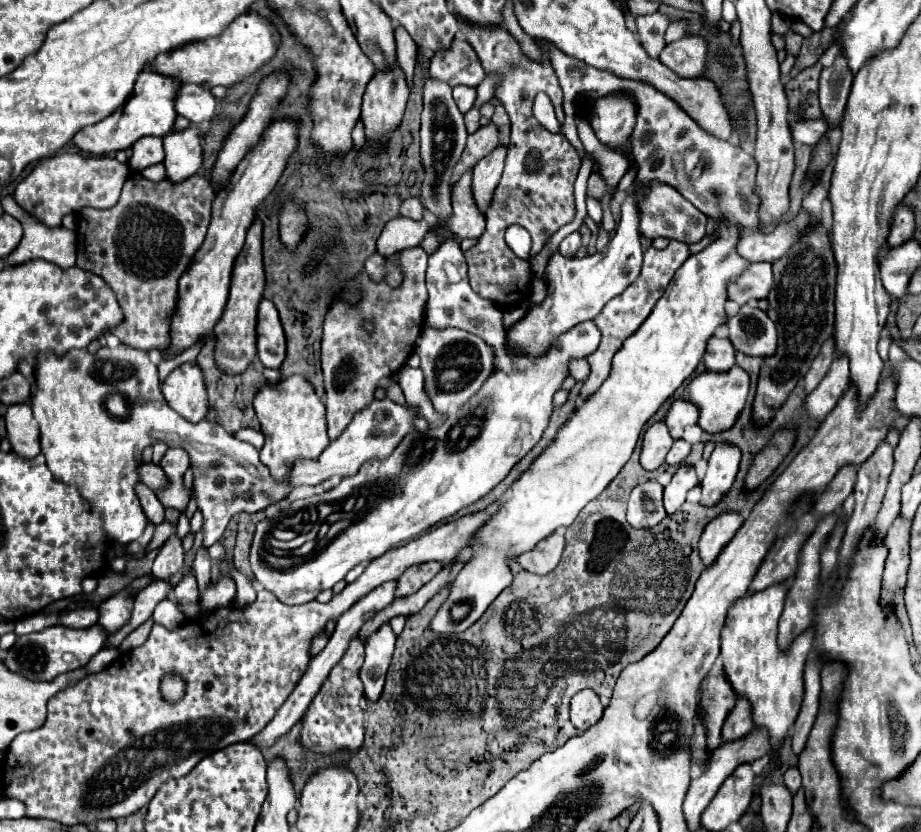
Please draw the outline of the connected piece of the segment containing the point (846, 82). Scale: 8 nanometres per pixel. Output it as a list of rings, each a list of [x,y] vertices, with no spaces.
[[[838,54],[834,64],[830,68],[822,70],[822,76],[820,76],[820,108],[826,116],[830,132],[836,128],[836,122],[842,118],[852,80],[854,80],[854,74],[850,72],[844,54]]]

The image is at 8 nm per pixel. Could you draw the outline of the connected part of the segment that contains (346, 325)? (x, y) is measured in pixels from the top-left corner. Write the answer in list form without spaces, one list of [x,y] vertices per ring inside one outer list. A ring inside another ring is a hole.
[[[408,248],[400,252],[400,268],[404,282],[400,288],[390,288],[384,282],[368,280],[366,272],[356,276],[356,282],[362,286],[362,300],[358,306],[348,306],[344,302],[334,302],[324,320],[324,338],[322,338],[322,370],[326,386],[326,416],[328,416],[328,436],[336,440],[340,432],[350,424],[352,416],[370,404],[374,398],[376,382],[384,376],[394,376],[406,358],[414,350],[414,342],[422,332],[422,312],[426,304],[426,262],[428,254],[420,248]],[[370,320],[374,332],[368,334],[362,324]]]

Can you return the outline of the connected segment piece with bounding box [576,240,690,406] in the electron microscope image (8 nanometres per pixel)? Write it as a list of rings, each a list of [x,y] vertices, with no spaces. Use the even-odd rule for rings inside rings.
[[[672,240],[672,242],[668,244],[668,248],[664,248],[664,250],[648,248],[648,250],[644,252],[644,264],[642,264],[642,272],[638,274],[638,278],[636,278],[620,296],[612,298],[612,300],[602,308],[600,316],[596,316],[594,322],[598,324],[598,328],[600,328],[600,332],[602,332],[602,342],[600,342],[598,350],[588,356],[590,376],[588,376],[588,380],[584,382],[584,388],[582,388],[582,392],[580,392],[578,400],[576,400],[578,406],[590,396],[590,392],[596,392],[596,390],[600,388],[600,384],[608,378],[608,374],[610,374],[610,362],[612,362],[614,352],[620,350],[620,346],[624,344],[624,340],[626,340],[628,336],[632,336],[632,334],[640,328],[640,324],[648,318],[648,314],[652,312],[654,304],[662,298],[666,286],[670,284],[672,276],[676,274],[676,270],[684,264],[684,260],[686,260],[688,256],[690,256],[690,254],[688,254],[688,246],[682,244],[682,242],[678,242],[678,240]]]

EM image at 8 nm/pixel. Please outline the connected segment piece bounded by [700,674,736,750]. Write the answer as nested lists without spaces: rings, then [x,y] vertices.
[[[724,674],[708,676],[704,680],[700,704],[708,708],[708,714],[704,714],[704,724],[708,724],[708,748],[714,750],[720,744],[720,728],[732,710],[732,704],[736,704],[736,696],[732,696],[732,688],[728,688]]]

